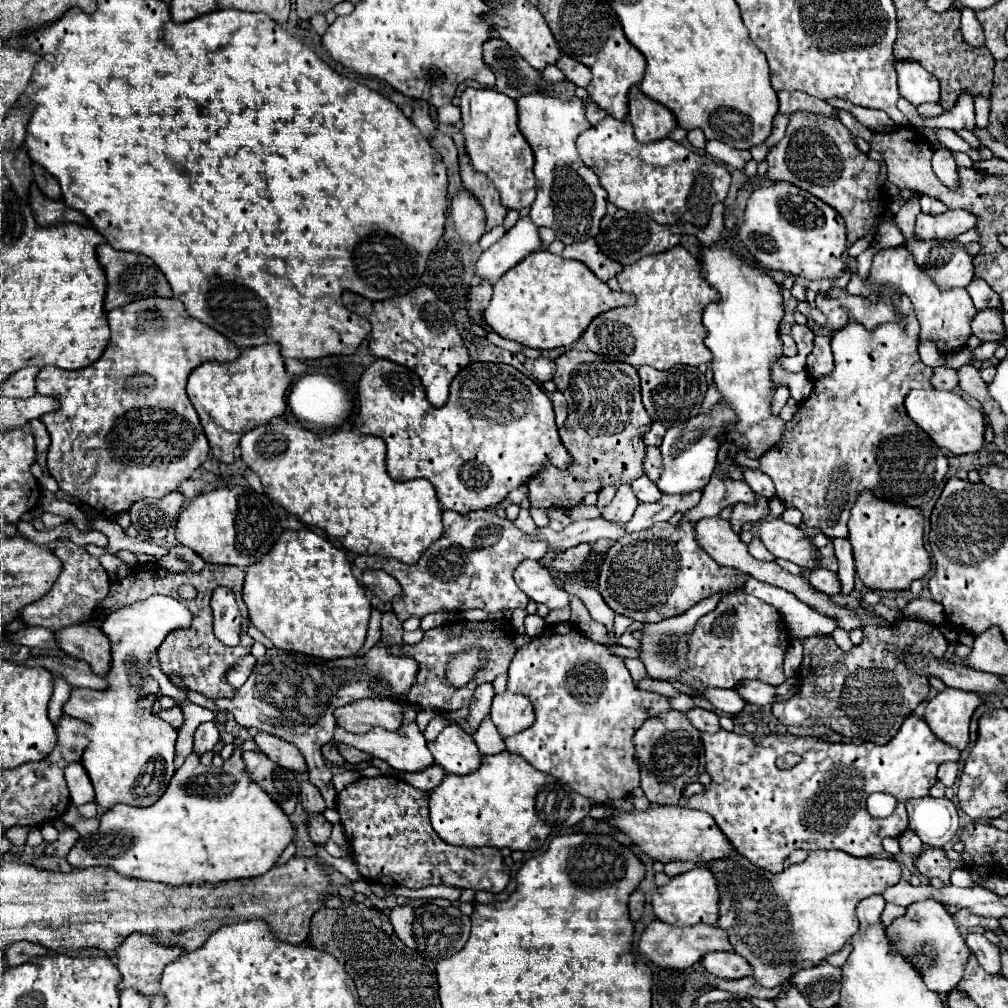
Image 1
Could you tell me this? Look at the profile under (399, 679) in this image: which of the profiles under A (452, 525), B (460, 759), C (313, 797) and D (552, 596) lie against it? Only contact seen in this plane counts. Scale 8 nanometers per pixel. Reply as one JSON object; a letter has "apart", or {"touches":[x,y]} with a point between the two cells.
{"A":{"touches":[396,615]},"B":"apart","C":{"touches":[320,790]},"D":"apart"}

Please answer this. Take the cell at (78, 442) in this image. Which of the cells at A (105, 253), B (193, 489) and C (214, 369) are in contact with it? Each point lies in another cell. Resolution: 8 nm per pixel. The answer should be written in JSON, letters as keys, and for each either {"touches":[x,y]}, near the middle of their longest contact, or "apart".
{"A":{"touches":[140,299]},"B":{"touches":[182,481]},"C":{"touches":[191,401]}}

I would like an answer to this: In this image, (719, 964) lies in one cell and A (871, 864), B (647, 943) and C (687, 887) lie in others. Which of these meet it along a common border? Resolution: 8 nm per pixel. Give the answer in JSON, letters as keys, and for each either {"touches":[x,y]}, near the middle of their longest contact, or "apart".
{"A":{"touches":[745,961]},"B":{"touches":[712,951]},"C":"apart"}

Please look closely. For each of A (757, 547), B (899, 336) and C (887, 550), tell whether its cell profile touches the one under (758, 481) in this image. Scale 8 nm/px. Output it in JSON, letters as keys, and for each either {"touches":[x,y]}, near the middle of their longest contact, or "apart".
{"A":"apart","B":{"touches":[770,478]},"C":"apart"}

